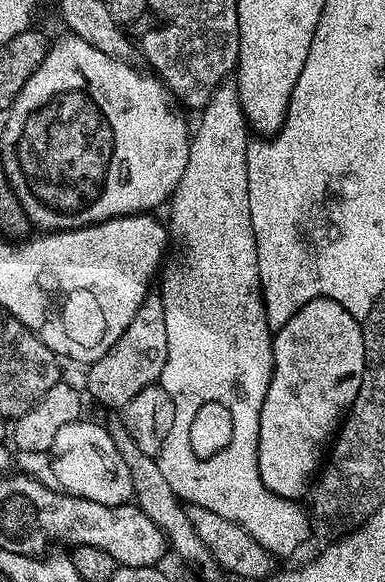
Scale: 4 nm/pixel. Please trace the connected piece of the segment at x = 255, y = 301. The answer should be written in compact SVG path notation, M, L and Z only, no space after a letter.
M224 82L217 87L209 102L199 113L200 121L194 124L194 131L190 139L190 158L186 162L186 170L182 170L182 178L178 186L173 190L170 197L172 204L172 224L170 223L170 236L180 247L180 264L172 268L172 273L168 276L168 281L158 289L159 295L164 301L164 313L166 314L166 366L162 366L162 374L159 378L160 387L170 394L170 402L174 402L174 426L170 426L170 434L166 434L166 442L162 442L162 450L156 457L158 466L162 470L162 475L170 485L170 490L184 501L187 496L204 496L204 505L208 504L208 492L216 492L216 508L220 508L220 492L236 492L240 500L232 504L232 516L240 516L244 520L244 529L264 547L267 552L272 553L273 557L288 556L291 552L296 552L300 548L300 543L310 536L310 516L304 512L295 500L284 500L280 496L275 496L269 492L262 478L258 474L258 422L260 421L260 411L262 402L266 398L266 390L272 381L272 338L273 329L268 327L266 310L264 309L264 290L260 286L260 275L258 274L258 250L256 249L256 239L254 230L250 226L250 198L248 197L248 175L246 174L246 154L250 143L250 129L248 120L244 116L244 111L240 105L240 99L235 87L231 83Z

